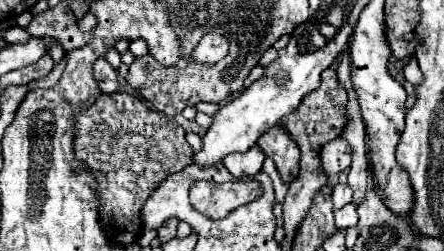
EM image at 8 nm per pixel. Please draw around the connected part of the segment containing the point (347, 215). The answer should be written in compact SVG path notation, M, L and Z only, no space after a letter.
M347 203L345 207L335 211L335 223L337 223L337 227L347 229L347 227L355 227L357 225L357 211L355 211L355 207L357 207L355 203Z

